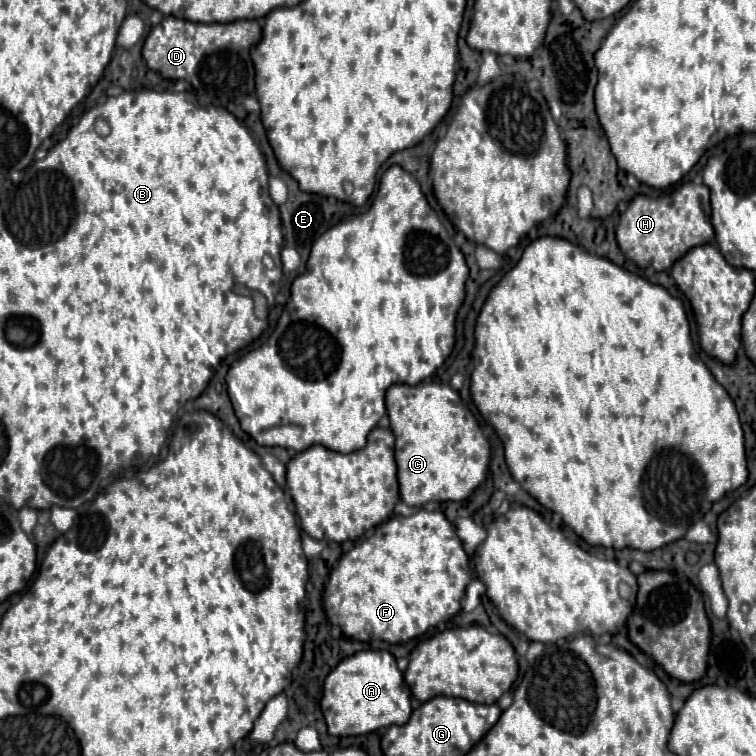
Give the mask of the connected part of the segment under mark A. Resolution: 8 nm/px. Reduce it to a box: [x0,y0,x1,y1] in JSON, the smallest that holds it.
[321,650,411,736]

